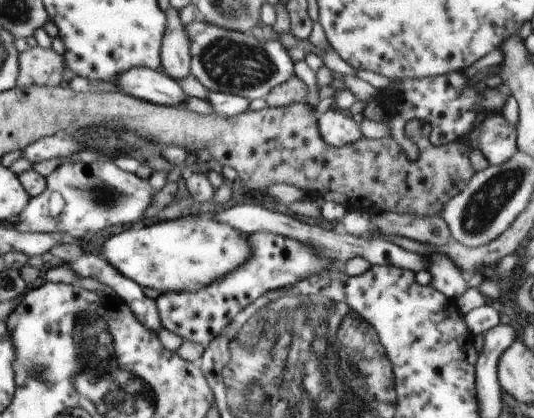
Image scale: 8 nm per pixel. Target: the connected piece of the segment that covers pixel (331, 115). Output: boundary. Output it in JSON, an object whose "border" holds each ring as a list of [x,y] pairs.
{"border":[[[338,108],[336,110],[328,109],[326,112],[318,114],[316,119],[325,143],[333,145],[334,148],[356,142],[363,136],[351,115]]]}

